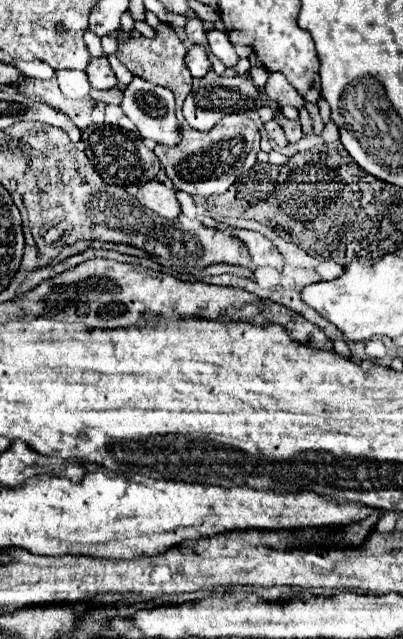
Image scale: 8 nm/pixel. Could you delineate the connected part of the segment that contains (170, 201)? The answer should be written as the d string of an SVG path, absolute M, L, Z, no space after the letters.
M150 180L146 182L140 190L138 190L138 196L136 200L150 208L152 212L156 212L158 216L162 218L170 218L174 220L176 216L182 214L182 208L180 208L180 202L176 198L176 192L172 188L166 188L162 182L158 180Z

